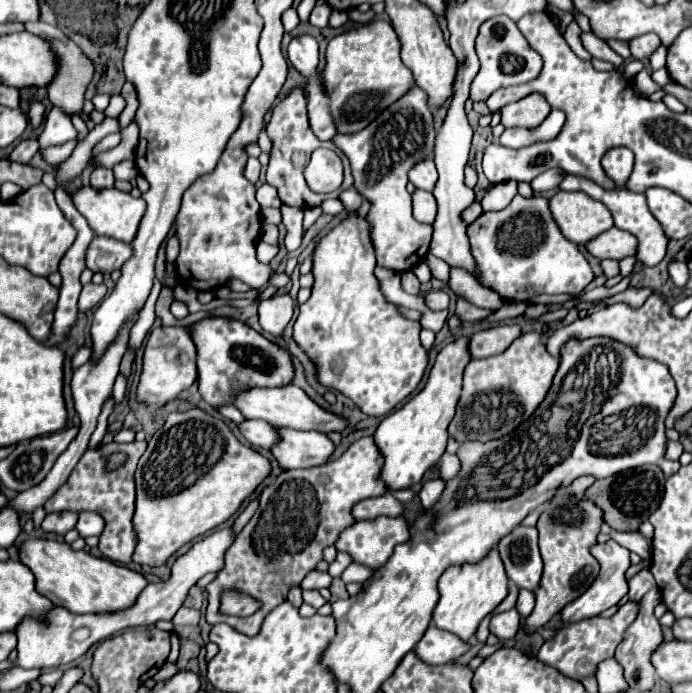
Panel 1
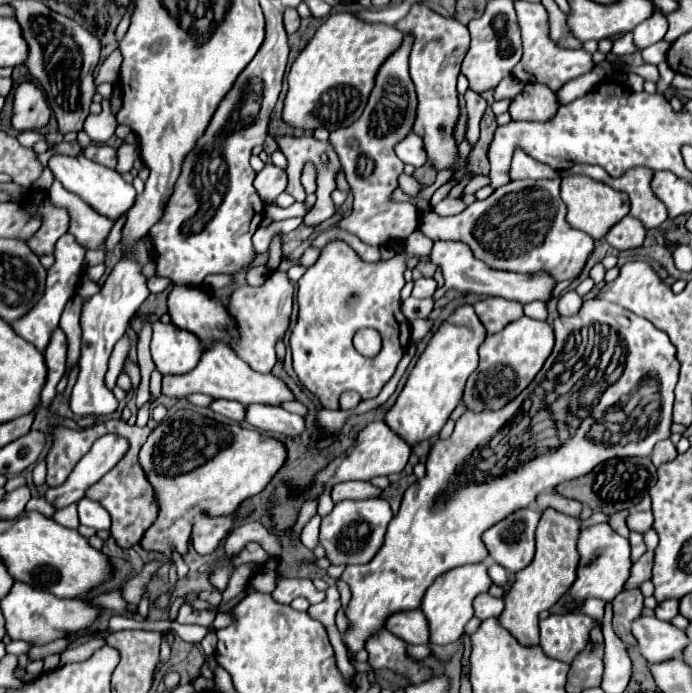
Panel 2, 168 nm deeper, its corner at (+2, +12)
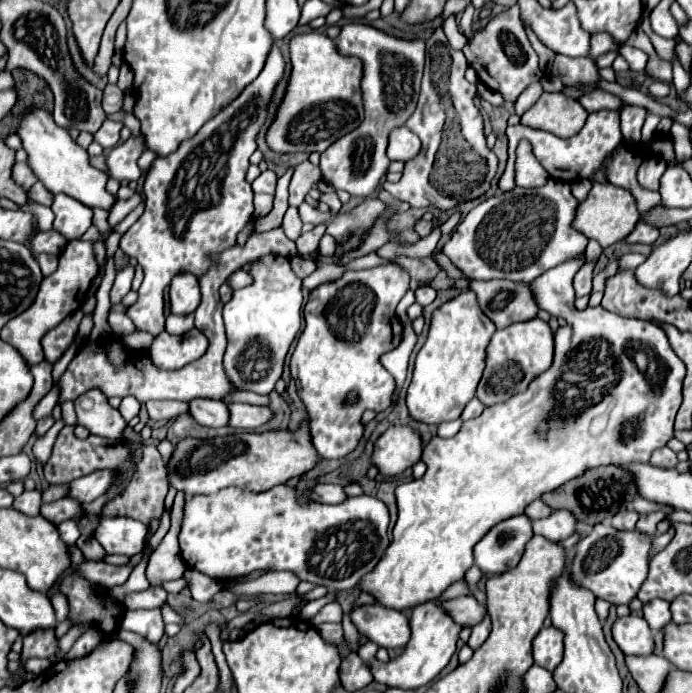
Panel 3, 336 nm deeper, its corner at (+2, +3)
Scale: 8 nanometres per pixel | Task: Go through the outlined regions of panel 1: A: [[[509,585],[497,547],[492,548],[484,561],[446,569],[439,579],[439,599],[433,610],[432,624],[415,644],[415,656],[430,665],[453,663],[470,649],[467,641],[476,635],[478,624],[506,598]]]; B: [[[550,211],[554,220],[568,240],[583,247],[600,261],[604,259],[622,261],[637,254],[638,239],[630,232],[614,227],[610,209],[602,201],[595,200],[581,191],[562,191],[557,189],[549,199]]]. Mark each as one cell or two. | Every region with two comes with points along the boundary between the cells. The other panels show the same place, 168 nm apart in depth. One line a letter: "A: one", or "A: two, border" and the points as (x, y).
A: two, border (432, 624), (454, 633), (460, 639), (466, 641)
B: two, border (613, 227), (590, 239), (583, 247)

